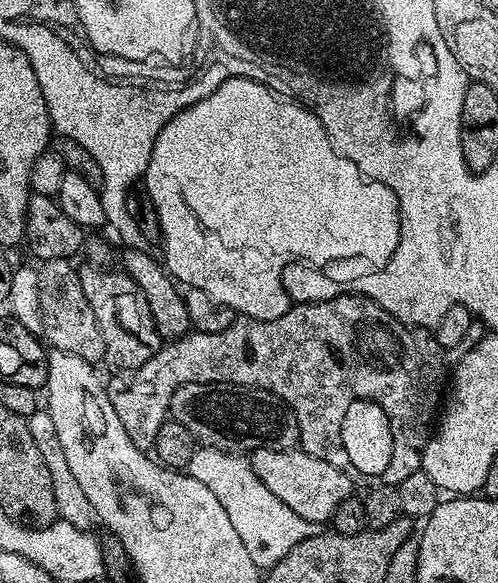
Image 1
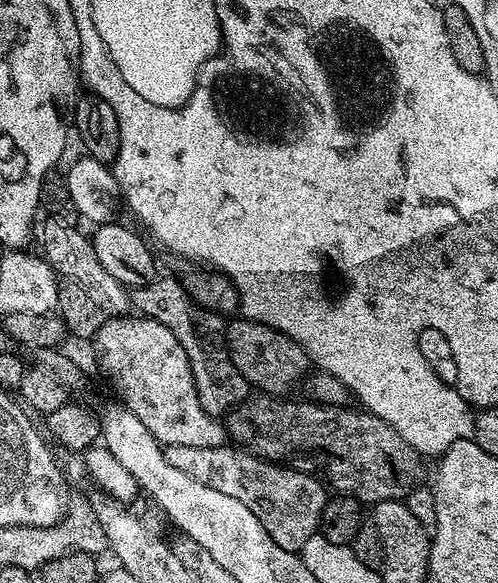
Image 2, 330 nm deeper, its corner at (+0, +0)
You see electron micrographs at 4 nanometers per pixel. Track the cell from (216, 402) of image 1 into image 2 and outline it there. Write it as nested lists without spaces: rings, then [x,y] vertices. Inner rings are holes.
[[[249,394],[243,402],[235,404],[234,407],[229,409],[226,413],[226,432],[230,437],[233,445],[239,446],[252,453],[253,456],[261,457],[269,462],[280,462],[288,456],[291,452],[321,452],[324,455],[324,472],[328,475],[327,483],[333,484],[337,493],[352,496],[355,500],[359,500],[361,505],[371,506],[378,502],[386,502],[387,500],[403,500],[407,501],[408,495],[411,494],[416,488],[421,487],[424,476],[424,463],[425,457],[416,452],[414,446],[410,446],[406,439],[402,438],[402,434],[398,434],[398,430],[394,430],[394,426],[390,426],[382,418],[378,418],[374,413],[367,410],[359,410],[355,412],[354,409],[341,406],[339,404],[322,404],[313,402],[311,399],[303,398],[304,400],[288,400],[292,398],[281,398],[279,396],[269,396],[267,394]]]

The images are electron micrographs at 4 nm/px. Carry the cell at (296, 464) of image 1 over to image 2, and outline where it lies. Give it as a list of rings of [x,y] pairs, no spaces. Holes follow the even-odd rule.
[[[169,444],[163,451],[167,462],[175,469],[182,470],[206,487],[212,487],[242,502],[282,550],[299,553],[304,543],[311,536],[317,535],[326,491],[325,485],[320,485],[314,477],[296,468],[283,468],[283,463],[253,456],[239,446],[211,448]]]

